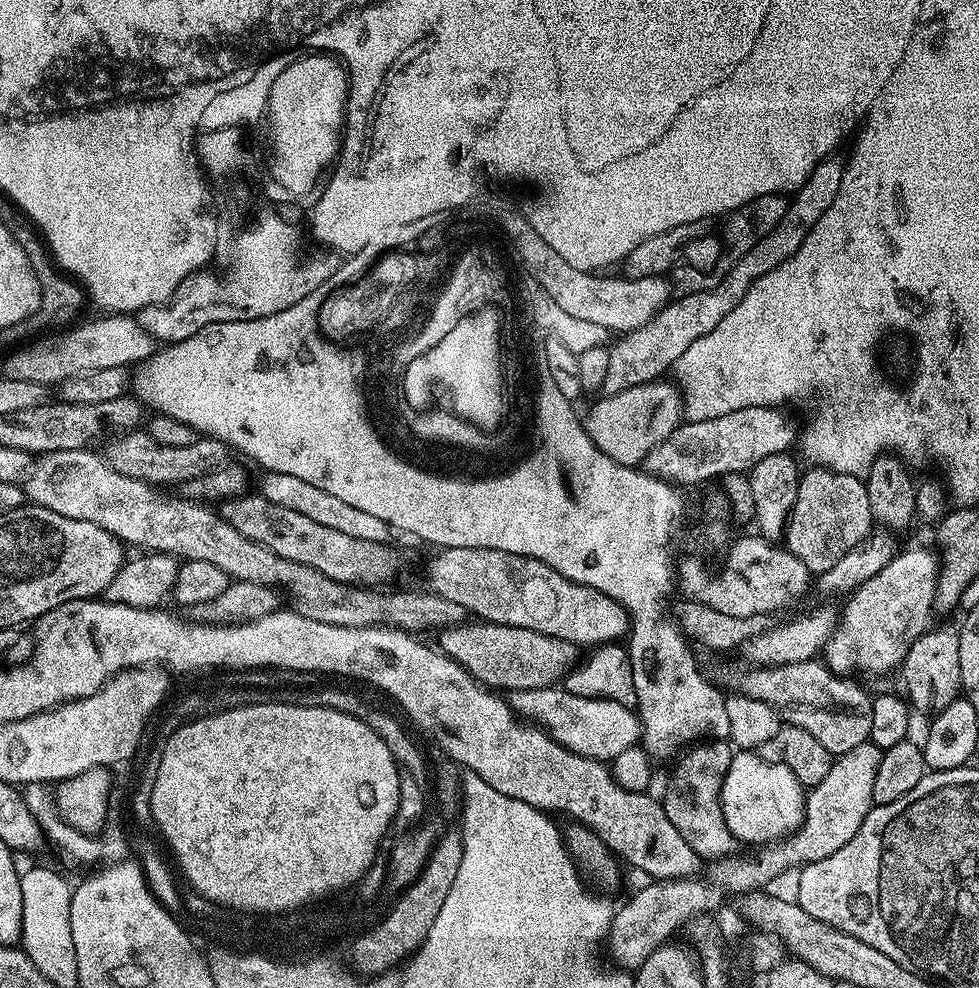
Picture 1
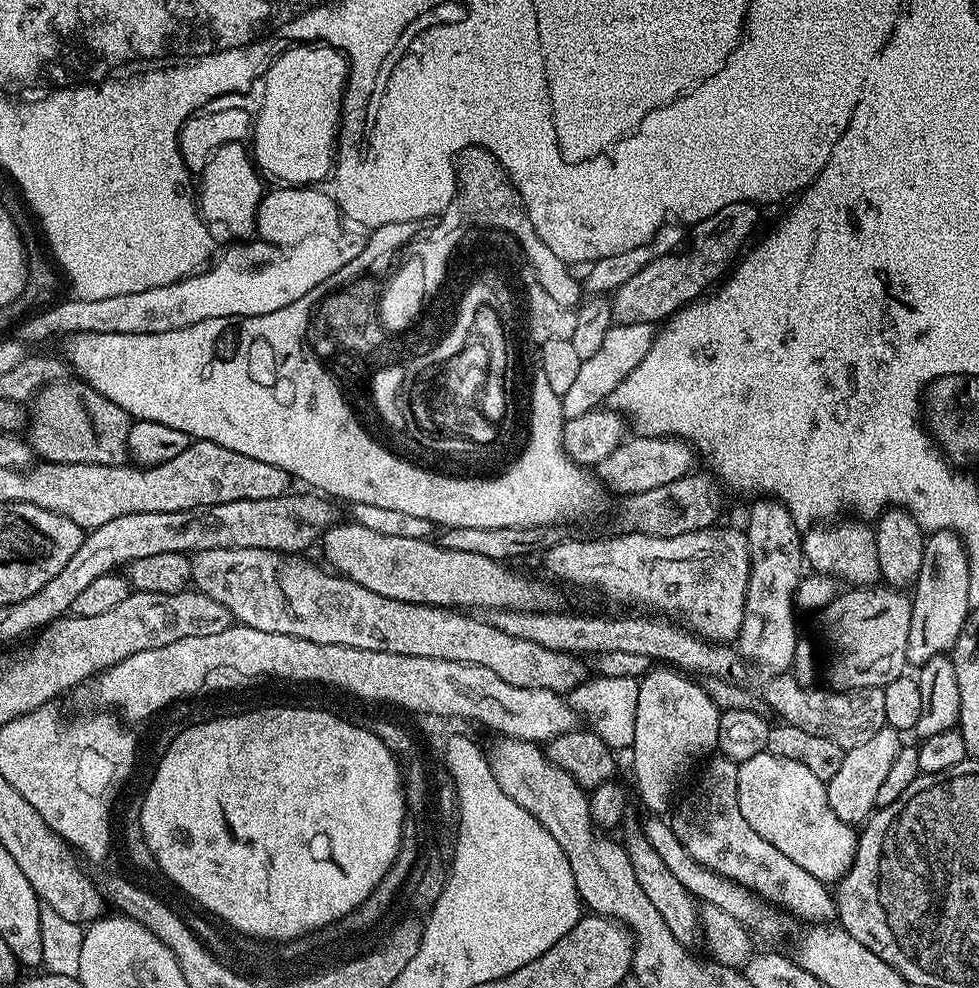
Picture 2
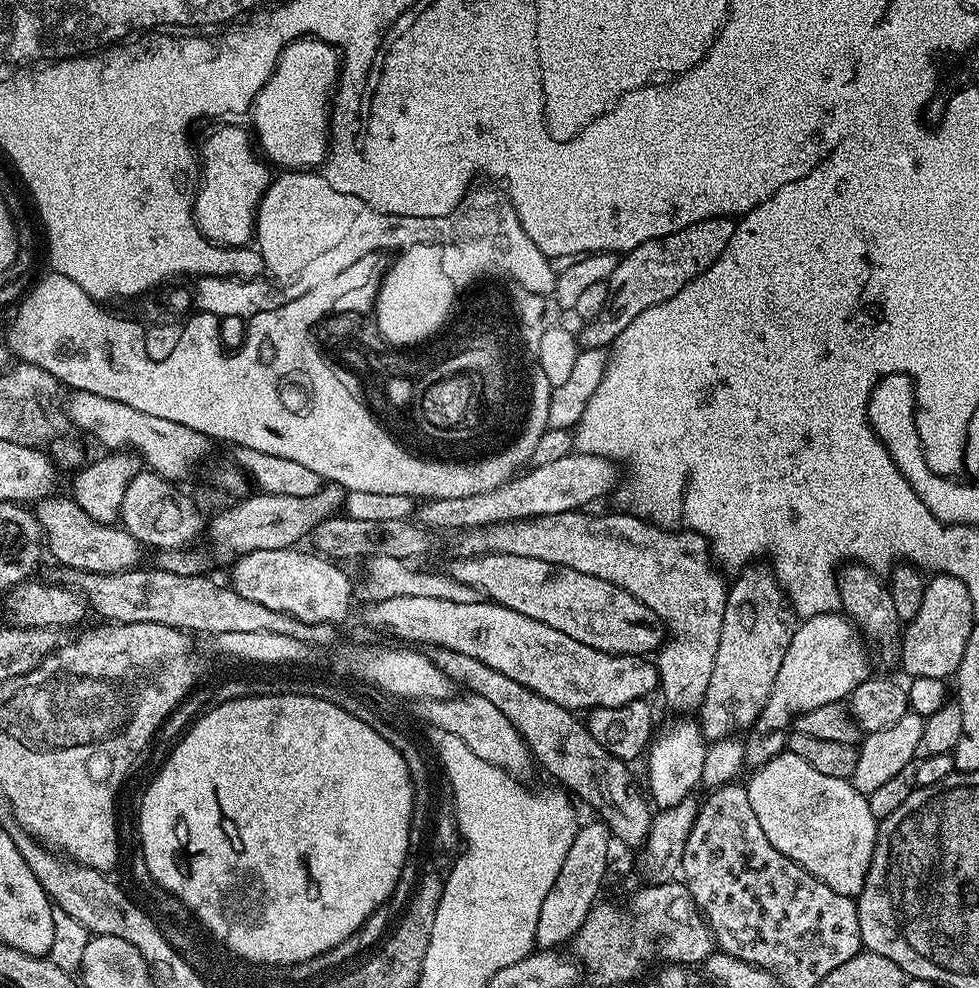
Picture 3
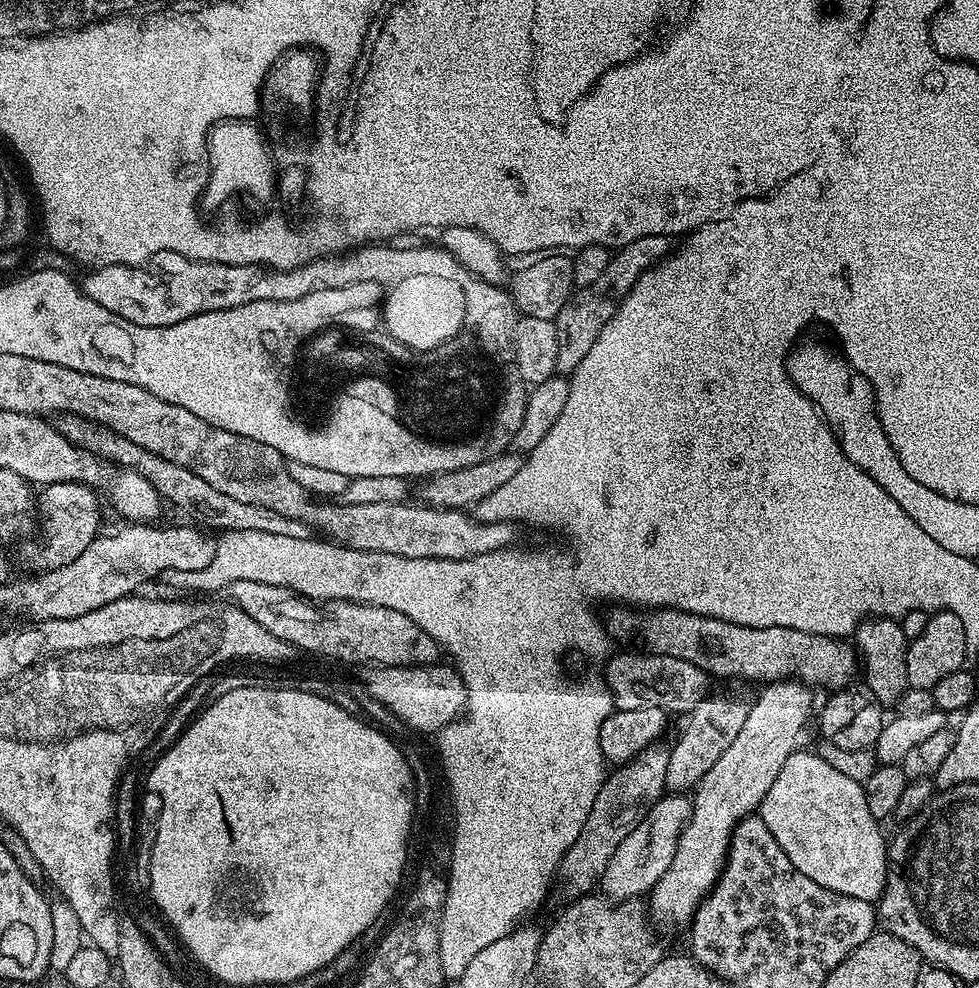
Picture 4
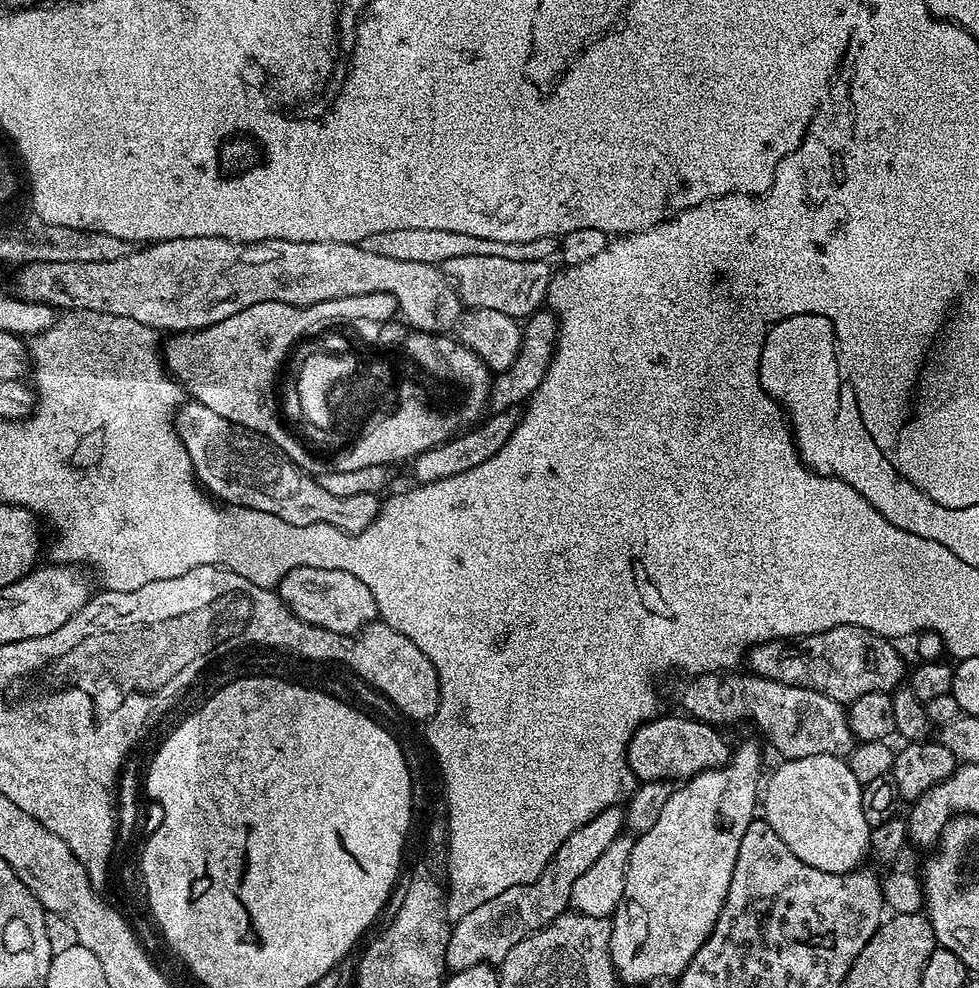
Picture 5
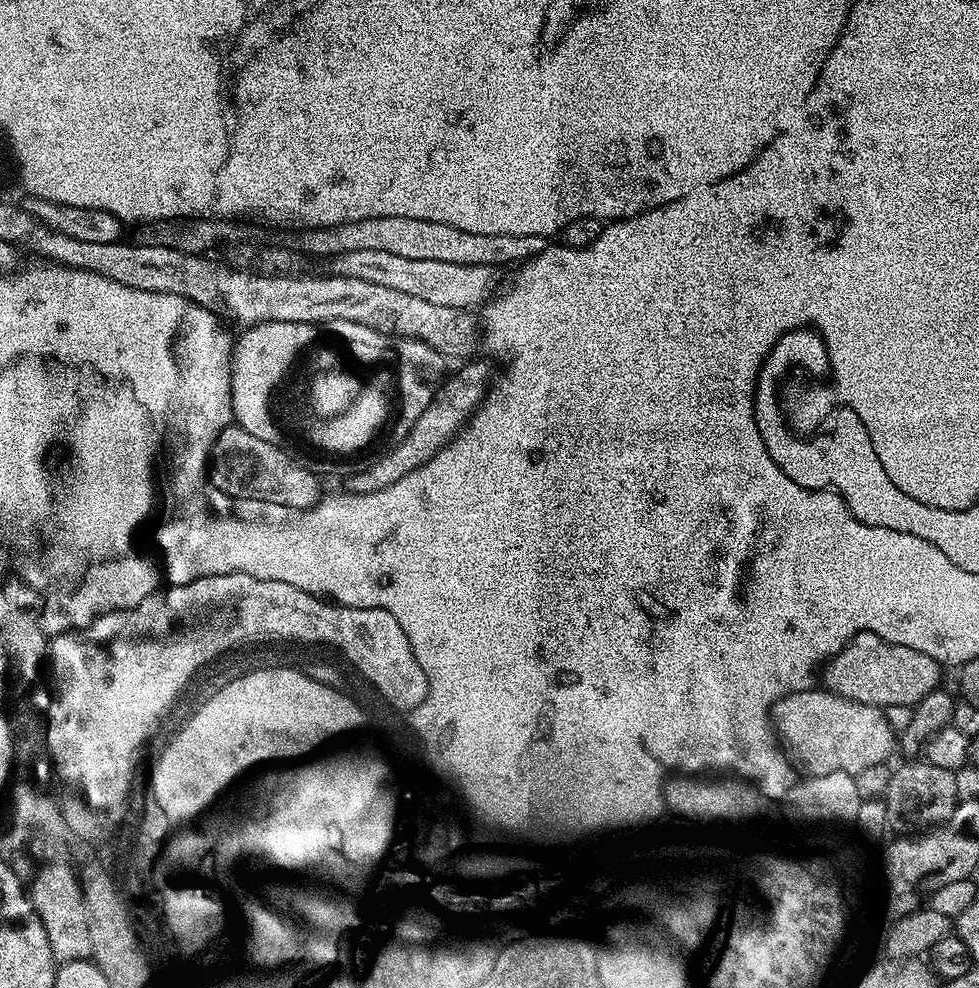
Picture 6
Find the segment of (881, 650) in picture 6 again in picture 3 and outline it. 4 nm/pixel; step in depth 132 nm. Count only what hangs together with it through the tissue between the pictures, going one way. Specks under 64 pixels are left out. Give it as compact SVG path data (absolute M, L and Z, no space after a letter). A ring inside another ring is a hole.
M518 554L461 556L453 561L446 568L447 575L453 580L476 589L481 597L495 604L518 610L518 614L526 614L526 618L534 618L534 622L554 626L554 630L562 630L562 634L570 634L570 638L575 638L577 642L594 646L594 650L602 650L615 656L644 656L655 653L665 643L665 629L645 604L638 602L634 594L614 586L614 582L594 578L594 574L582 574L582 570L570 570L554 562L542 562L539 558L518 558Z

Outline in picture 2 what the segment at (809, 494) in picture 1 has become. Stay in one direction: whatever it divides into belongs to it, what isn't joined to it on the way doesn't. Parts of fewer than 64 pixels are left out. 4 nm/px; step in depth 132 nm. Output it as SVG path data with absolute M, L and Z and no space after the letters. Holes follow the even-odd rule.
M840 518L835 522L820 522L803 533L804 559L813 573L821 576L833 576L837 582L848 586L876 586L881 583L880 567L878 566L878 542L871 523L860 518Z

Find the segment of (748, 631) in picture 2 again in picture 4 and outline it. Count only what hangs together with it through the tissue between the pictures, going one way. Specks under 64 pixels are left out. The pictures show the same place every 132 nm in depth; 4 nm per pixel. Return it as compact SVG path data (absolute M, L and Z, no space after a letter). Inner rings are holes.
M709 694L704 700L687 713L684 729L676 740L676 745L668 748L666 764L665 789L672 794L688 794L695 789L705 774L722 758L724 751L734 743L734 737L746 723L746 714L750 704L746 699L739 700L736 696L715 696Z

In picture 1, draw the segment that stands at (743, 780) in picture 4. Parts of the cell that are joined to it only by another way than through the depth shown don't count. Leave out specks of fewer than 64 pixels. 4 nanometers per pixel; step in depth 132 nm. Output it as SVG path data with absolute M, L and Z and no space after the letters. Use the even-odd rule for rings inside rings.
M908 548L896 556L870 582L847 597L848 605L839 613L839 623L822 651L823 663L833 674L854 674L864 668L872 672L899 669L912 643L930 627L932 603L940 562L935 551Z

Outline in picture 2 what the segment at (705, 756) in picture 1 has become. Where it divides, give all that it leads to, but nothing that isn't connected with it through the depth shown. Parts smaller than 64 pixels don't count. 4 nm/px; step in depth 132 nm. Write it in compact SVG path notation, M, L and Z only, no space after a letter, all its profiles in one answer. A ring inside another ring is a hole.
M719 754L713 755L707 764L704 777L693 786L692 793L681 804L679 801L675 805L670 816L674 834L678 842L686 846L690 858L714 870L714 874L737 880L755 896L761 896L801 921L831 921L836 914L836 901L829 885L802 870L798 862L790 862L790 858L786 858L778 846L766 842L766 838L762 838L762 834L758 834L758 830L753 830L750 822L746 822L738 806L740 764Z

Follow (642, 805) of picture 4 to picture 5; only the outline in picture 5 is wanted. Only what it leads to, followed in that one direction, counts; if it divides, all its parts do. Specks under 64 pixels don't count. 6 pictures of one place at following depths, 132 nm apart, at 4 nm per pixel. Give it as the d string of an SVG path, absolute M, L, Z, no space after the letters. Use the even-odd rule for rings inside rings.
M613 806L602 810L602 814L578 826L578 830L574 830L574 834L570 834L570 838L558 846L546 870L542 870L534 883L510 886L510 890L502 890L502 894L475 904L452 924L452 933L446 946L448 968L452 972L461 972L479 964L499 965L506 954L518 946L518 942L553 924L569 911L574 882L578 882L578 878L582 878L582 874L586 874L586 870L590 870L598 858L602 858L606 846L610 846L610 842L614 842L625 828L623 807Z

